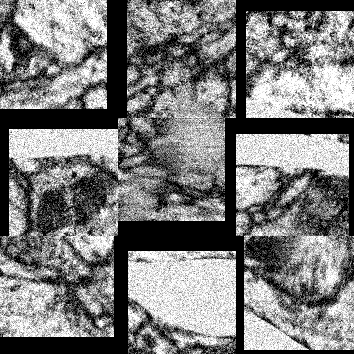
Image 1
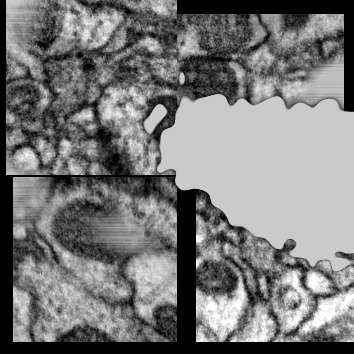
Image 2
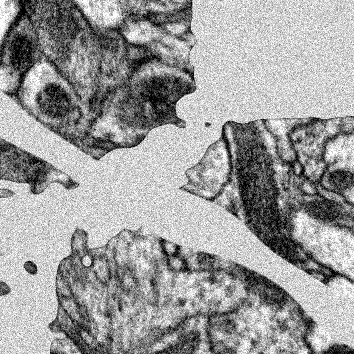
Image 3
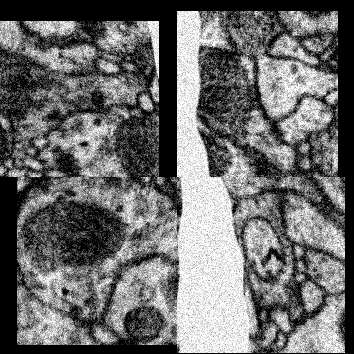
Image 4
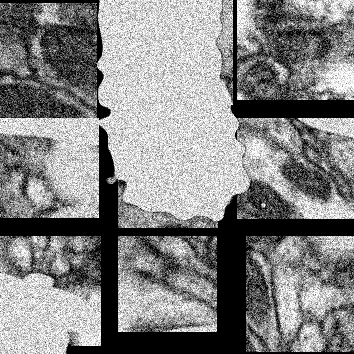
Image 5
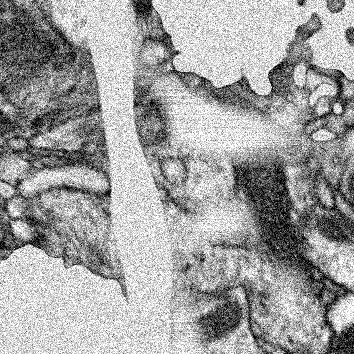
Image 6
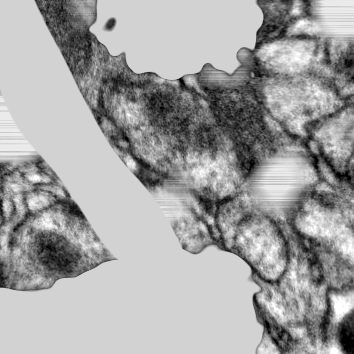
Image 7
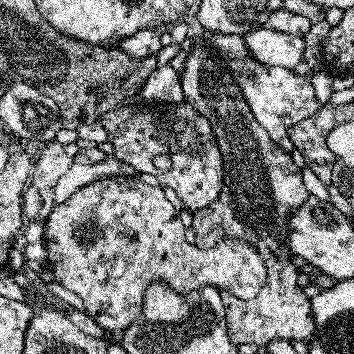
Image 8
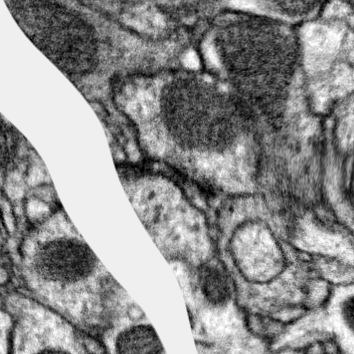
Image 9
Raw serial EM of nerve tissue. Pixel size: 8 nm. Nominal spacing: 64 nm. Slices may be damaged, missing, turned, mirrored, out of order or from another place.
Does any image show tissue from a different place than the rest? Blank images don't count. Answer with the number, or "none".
1

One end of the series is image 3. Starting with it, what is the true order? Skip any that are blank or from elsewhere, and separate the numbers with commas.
3, 6, 8, 7, 9, 4, 5, 2

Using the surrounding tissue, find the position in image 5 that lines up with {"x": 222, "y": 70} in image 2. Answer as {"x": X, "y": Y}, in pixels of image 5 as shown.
{"x": 88, "y": 44}

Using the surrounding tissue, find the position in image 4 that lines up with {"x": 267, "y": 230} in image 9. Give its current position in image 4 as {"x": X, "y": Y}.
{"x": 269, "y": 223}

